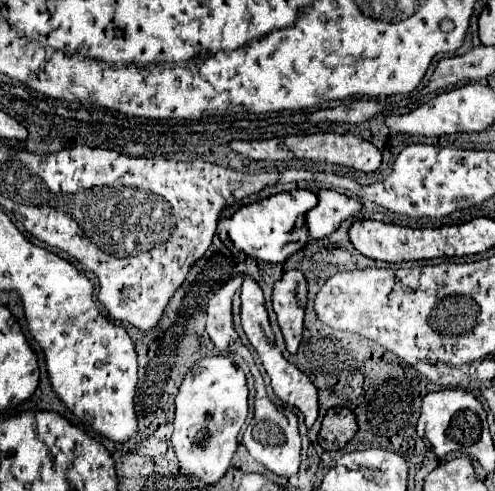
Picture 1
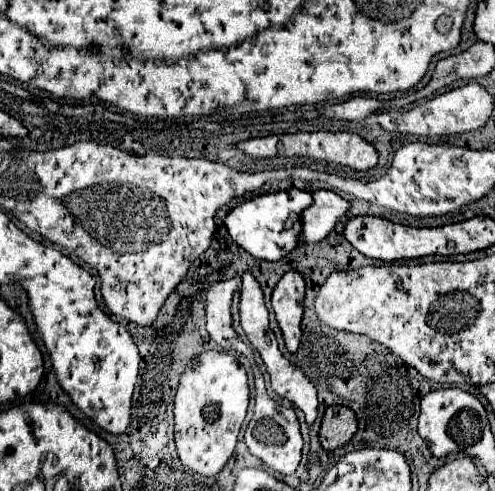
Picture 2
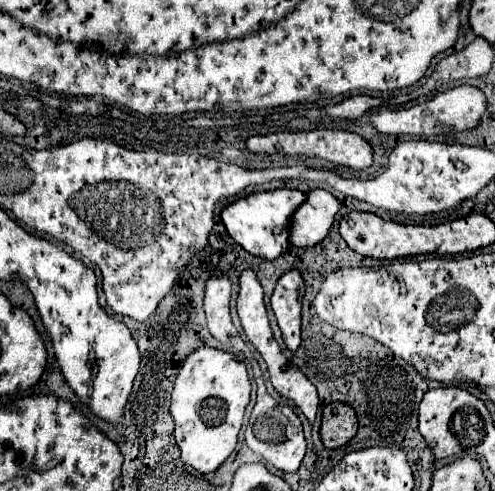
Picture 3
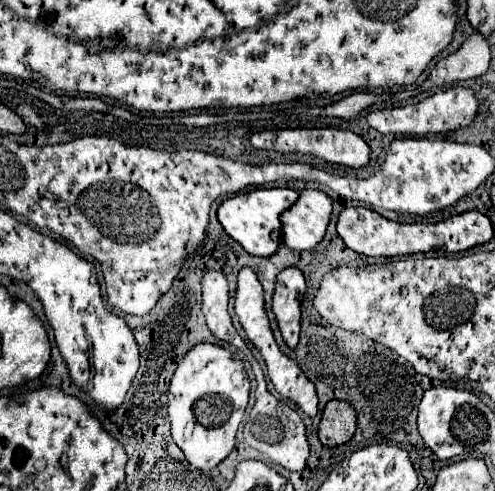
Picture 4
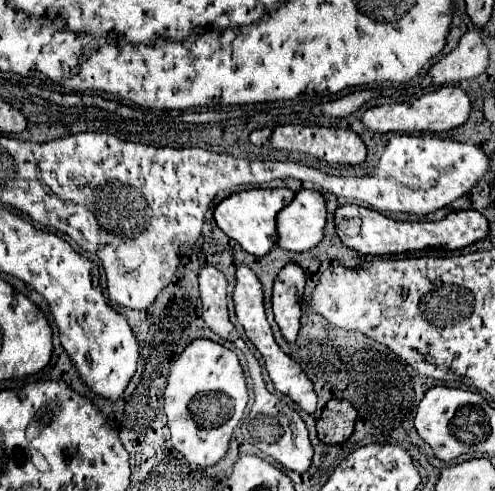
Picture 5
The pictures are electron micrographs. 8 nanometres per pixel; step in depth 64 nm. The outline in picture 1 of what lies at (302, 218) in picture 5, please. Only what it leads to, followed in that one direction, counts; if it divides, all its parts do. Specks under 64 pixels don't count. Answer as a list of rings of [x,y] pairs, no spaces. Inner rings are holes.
[[[320,190],[316,196],[318,196],[318,204],[306,214],[308,236],[314,240],[326,238],[334,230],[338,230],[342,220],[354,216],[362,208],[356,200],[338,194],[334,190]]]

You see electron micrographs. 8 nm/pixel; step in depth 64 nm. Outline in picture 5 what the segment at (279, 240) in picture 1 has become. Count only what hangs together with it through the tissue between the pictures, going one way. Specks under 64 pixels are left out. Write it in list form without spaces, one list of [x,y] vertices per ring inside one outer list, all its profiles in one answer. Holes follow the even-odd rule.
[[[250,188],[240,190],[224,198],[214,208],[214,220],[218,228],[232,240],[236,240],[248,254],[252,256],[266,256],[270,248],[276,244],[276,214],[290,204],[294,198],[294,192],[288,188],[274,188],[274,190],[262,190],[262,188]]]

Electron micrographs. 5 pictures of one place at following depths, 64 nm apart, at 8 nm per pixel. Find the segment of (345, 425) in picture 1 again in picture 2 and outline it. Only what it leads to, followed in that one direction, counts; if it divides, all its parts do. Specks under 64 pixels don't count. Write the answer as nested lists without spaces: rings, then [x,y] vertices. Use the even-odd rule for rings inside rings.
[[[328,406],[322,418],[320,442],[324,448],[334,450],[344,446],[356,432],[356,416],[346,406]]]

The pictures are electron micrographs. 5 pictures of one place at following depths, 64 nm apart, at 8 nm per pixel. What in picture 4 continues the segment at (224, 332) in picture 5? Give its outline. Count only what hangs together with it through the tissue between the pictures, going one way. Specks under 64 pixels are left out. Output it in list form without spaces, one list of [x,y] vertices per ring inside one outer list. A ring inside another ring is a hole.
[[[208,270],[202,278],[202,312],[212,334],[224,342],[232,342],[238,332],[228,314],[228,282],[222,272]]]

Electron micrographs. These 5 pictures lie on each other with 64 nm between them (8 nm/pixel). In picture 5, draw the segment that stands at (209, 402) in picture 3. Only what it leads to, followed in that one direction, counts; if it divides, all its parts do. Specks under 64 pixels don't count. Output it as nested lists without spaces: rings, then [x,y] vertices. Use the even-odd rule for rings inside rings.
[[[208,338],[192,340],[170,366],[164,390],[164,414],[168,416],[172,446],[192,464],[214,466],[226,454],[246,402],[246,378],[238,356]]]

